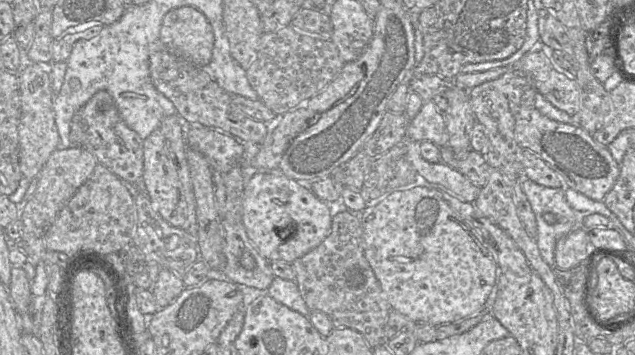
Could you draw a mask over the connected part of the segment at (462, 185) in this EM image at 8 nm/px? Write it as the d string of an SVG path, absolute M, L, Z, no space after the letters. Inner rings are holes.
M406 139L401 145L406 147L408 160L416 170L420 182L430 186L441 186L461 200L474 203L481 188L443 162L430 163L424 160L420 156L418 144Z

